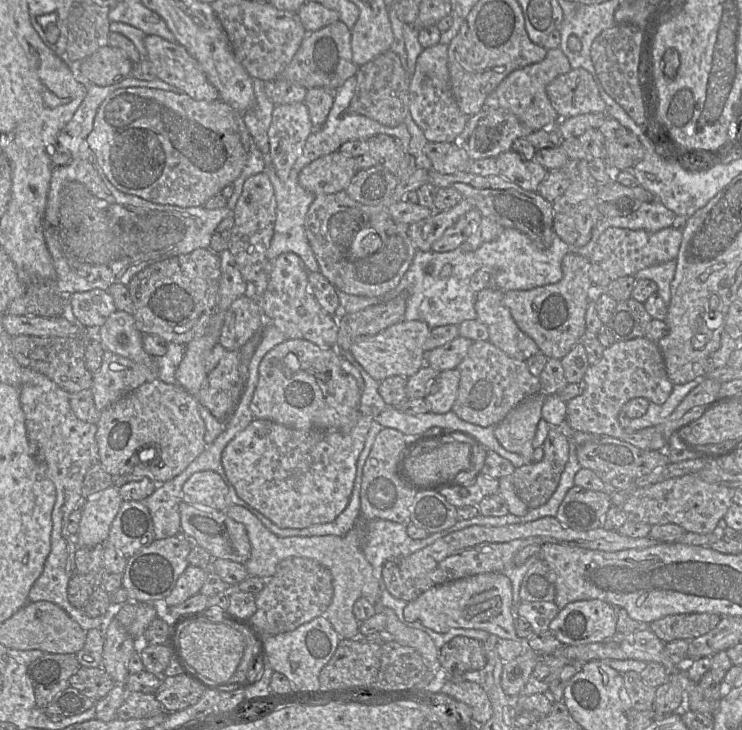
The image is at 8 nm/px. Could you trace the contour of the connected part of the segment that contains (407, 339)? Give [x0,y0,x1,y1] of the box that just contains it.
[350,320,430,382]

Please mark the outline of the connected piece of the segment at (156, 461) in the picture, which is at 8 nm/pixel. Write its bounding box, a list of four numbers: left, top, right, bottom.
[96,378,206,484]

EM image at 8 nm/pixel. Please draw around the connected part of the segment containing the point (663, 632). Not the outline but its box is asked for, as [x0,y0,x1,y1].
[648,613,721,643]

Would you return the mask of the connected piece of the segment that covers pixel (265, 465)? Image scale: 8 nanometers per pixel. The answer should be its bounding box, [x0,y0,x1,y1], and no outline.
[221,415,373,529]

